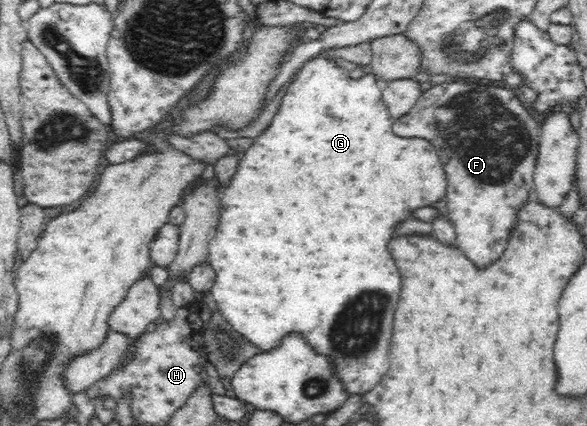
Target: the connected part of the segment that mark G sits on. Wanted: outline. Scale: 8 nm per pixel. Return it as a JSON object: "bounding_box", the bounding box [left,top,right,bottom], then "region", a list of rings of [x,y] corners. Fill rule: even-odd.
{"bounding_box":[209,56,447,394],"region":[[[316,56],[310,58],[297,71],[296,77],[286,89],[285,96],[280,101],[277,113],[266,131],[254,139],[248,149],[242,153],[236,173],[229,185],[220,193],[221,211],[219,223],[215,231],[215,237],[209,245],[210,266],[216,272],[214,285],[211,287],[211,302],[217,304],[228,323],[241,333],[248,341],[252,342],[260,351],[274,349],[280,340],[292,331],[306,338],[306,341],[316,352],[328,356],[332,364],[336,365],[334,374],[342,380],[342,386],[350,394],[365,394],[382,379],[382,375],[388,371],[388,347],[392,337],[392,321],[394,321],[394,309],[400,297],[400,272],[392,261],[386,245],[392,239],[394,227],[409,219],[408,215],[414,209],[431,207],[436,201],[445,199],[447,181],[440,163],[440,157],[432,143],[428,139],[418,137],[398,137],[392,133],[393,120],[381,92],[382,84],[377,81],[374,74],[351,74],[340,67],[334,58]],[[360,293],[376,293],[376,297],[358,297]]]}

